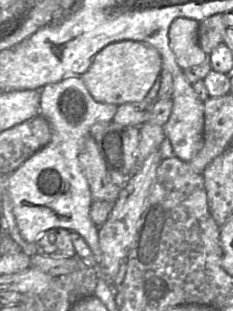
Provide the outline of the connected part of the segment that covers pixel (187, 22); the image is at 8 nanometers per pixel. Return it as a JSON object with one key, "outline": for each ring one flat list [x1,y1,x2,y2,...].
{"outline":[[177,18,169,28,169,44,178,66,184,70,208,63,206,54,198,41,199,22,190,18]]}

